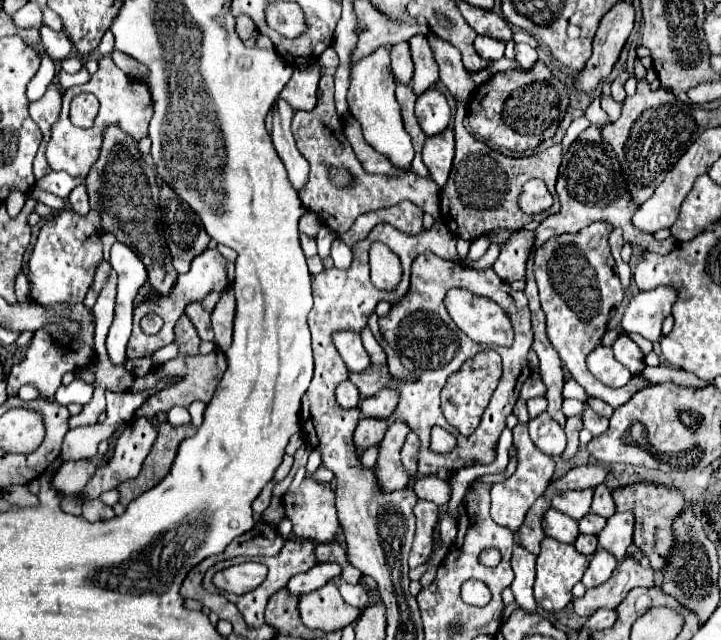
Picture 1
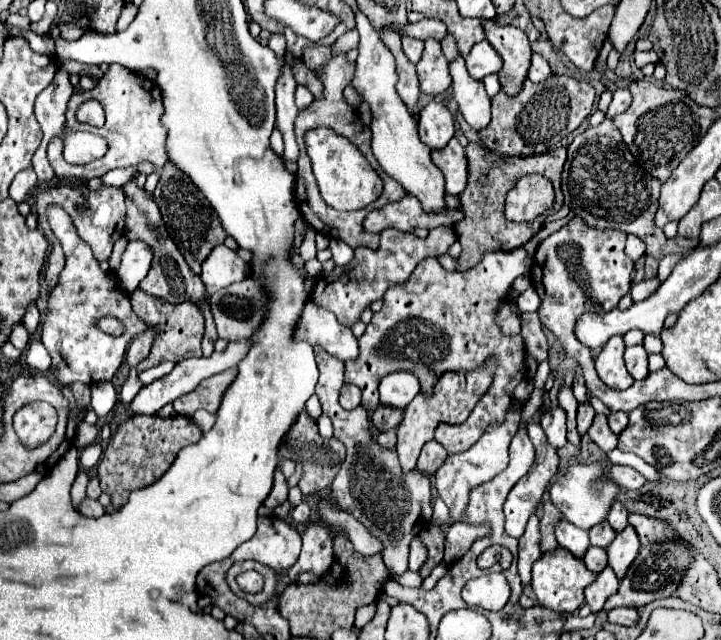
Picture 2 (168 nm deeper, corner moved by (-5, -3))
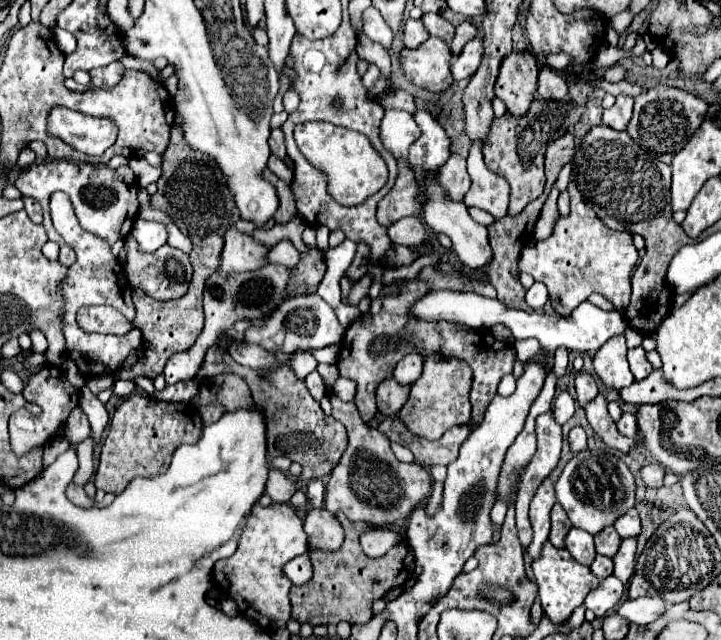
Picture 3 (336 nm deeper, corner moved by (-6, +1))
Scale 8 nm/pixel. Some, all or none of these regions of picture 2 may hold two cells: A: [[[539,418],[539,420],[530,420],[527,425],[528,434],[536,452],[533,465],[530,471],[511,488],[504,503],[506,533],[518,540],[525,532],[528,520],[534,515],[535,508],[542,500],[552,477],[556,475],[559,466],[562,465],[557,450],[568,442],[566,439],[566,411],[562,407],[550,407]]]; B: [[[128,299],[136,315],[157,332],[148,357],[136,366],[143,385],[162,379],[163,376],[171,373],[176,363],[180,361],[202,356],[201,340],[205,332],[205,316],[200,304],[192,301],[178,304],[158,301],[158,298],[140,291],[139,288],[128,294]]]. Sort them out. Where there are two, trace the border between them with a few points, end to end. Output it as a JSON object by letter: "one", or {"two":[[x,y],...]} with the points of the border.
{"A":{"two":[[539,420],[539,424],[544,430],[544,435],[557,449]]},"B":{"two":[[175,364],[172,360],[164,360],[157,365],[146,368],[139,374]]}}

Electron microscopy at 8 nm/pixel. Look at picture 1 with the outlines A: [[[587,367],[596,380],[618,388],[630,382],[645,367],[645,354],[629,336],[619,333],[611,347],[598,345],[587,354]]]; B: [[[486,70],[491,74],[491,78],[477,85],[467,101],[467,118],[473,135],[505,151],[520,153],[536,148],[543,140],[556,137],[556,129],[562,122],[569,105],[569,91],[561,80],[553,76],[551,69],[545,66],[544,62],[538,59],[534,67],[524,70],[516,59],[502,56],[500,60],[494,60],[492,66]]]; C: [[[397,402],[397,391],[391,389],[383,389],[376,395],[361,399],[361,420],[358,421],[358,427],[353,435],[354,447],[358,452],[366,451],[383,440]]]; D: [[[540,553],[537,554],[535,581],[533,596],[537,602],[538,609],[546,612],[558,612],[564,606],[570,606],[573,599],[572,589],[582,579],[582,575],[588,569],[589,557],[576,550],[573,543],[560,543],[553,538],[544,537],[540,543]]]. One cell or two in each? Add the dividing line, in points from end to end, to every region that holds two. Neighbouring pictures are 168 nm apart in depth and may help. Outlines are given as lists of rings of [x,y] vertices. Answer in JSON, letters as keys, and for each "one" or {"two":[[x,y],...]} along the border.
{"A":{"two":[[611,347],[613,355],[633,375]]},"B":{"two":[[523,70],[498,71],[491,76]]},"C":{"two":[[361,417],[377,417],[389,420]]},"D":"one"}

